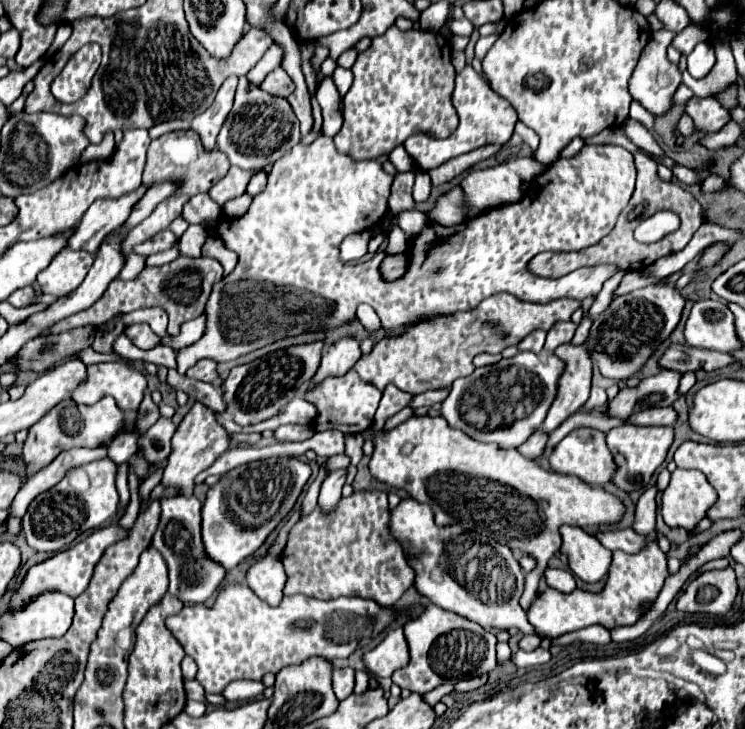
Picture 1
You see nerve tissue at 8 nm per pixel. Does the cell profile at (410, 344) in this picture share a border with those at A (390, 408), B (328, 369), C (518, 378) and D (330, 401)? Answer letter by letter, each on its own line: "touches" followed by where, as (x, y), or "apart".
A: touches (399, 388)
B: touches (357, 360)
C: touches (461, 377)
D: touches (366, 381)

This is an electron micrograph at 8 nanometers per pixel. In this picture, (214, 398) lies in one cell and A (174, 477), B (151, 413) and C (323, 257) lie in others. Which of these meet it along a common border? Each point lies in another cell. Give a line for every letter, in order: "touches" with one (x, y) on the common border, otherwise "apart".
A: touches (204, 404)
B: apart
C: touches (180, 372)

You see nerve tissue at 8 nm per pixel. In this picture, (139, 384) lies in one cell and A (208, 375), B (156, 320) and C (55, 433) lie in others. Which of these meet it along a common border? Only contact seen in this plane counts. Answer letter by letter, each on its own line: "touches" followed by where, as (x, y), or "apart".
A: apart
B: apart
C: touches (99, 400)

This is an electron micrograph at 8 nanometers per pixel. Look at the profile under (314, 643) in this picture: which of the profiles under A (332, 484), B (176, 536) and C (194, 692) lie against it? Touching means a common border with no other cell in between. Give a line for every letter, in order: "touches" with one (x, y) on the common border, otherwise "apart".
A: apart
B: touches (194, 603)
C: touches (201, 684)

